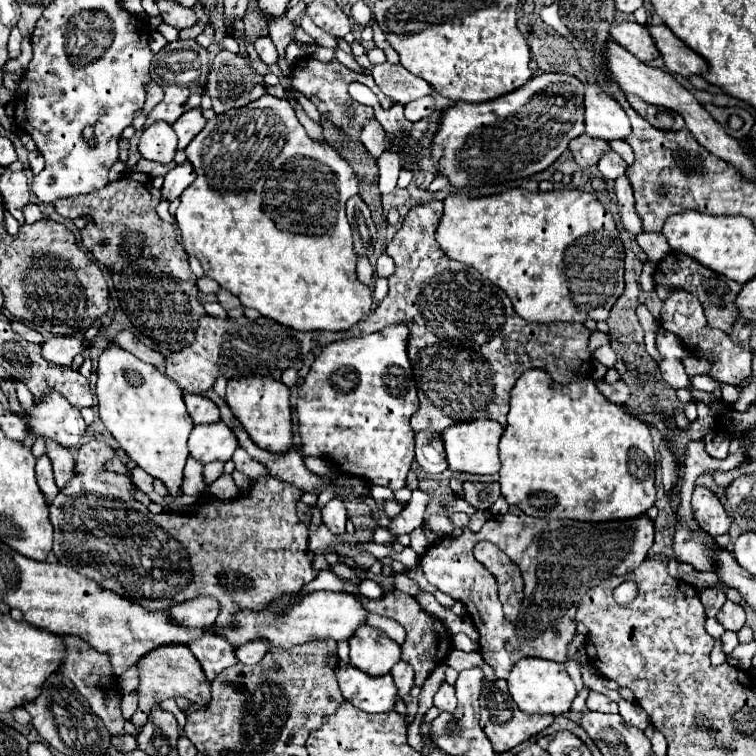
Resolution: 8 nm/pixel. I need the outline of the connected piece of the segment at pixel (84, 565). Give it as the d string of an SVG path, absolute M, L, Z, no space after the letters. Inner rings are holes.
M93 439L81 445L75 475L49 507L51 523L55 527L53 553L61 565L69 565L103 589L153 611L167 609L199 595L215 597L221 605L217 617L219 629L231 629L231 619L237 609L259 611L273 597L279 597L279 593L295 593L317 575L307 559L307 525L297 517L297 501L303 495L301 489L277 481L275 477L259 477L251 479L249 489L237 499L219 501L207 497L195 505L197 509L207 511L195 511L191 515L173 511L151 513L133 497L129 475L107 471L105 463L113 457L115 449L111 449L103 439ZM249 591L255 591L255 597L249 597Z

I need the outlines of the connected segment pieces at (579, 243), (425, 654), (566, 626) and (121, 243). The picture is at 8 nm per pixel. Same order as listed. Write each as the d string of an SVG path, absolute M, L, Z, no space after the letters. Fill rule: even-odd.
M515 187L497 195L467 197L461 191L451 191L443 199L443 207L445 211L435 233L441 249L455 261L477 269L483 277L501 287L525 321L605 321L623 293L623 243L611 213L607 213L591 193L579 189L531 193Z
M391 591L391 593L385 593L379 601L369 601L365 597L361 597L361 601L365 601L365 607L371 611L371 613L377 613L377 615L385 615L385 617L391 617L395 619L397 623L401 623L407 631L407 639L405 639L405 649L401 649L401 659L411 663L411 667L415 669L415 685L423 685L425 679L431 675L431 671L447 657L447 653L453 649L453 635L449 637L449 631L447 627L439 621L439 619L433 619L429 617L421 605L407 593L401 593L401 591Z
M509 507L505 515L487 519L481 531L477 533L465 529L459 537L437 539L437 543L431 545L427 553L421 557L421 569L431 585L435 585L439 591L451 595L455 601L461 601L467 607L467 613L481 635L479 645L481 645L481 655L485 663L491 665L491 669L499 679L507 679L513 665L523 657L541 657L541 659L563 663L567 659L565 647L575 635L577 597L581 597L587 589L599 585L601 581L609 579L611 575L625 575L637 569L641 561L647 557L647 551L653 545L653 537L655 537L655 525L647 515L621 519L621 521L603 521L603 523L585 523L585 521L571 521L571 519L545 521L545 519L529 517L517 507ZM479 541L491 541L505 555L509 555L509 559L517 563L517 567L521 569L521 575L525 581L525 597L523 597L521 613L515 623L509 623L503 617L503 609L497 593L499 589L497 581L489 579L489 569L473 557L473 547Z
M125 175L107 183L101 191L57 199L53 205L65 217L75 219L75 211L83 211L95 219L93 243L85 243L85 249L111 271L121 309L131 323L153 343L173 351L193 343L205 307L199 301L197 277L189 269L189 257L177 241L175 225L155 213L159 201L159 189Z

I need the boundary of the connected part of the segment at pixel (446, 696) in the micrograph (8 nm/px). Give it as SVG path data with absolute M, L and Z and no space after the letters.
M447 681L441 683L439 691L435 693L435 707L439 707L441 711L453 711L457 705L457 699L455 699L455 687L449 685Z

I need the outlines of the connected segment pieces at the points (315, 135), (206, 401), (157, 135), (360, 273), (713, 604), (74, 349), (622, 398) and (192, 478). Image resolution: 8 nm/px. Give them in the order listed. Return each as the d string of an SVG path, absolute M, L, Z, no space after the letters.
M296 104L294 109L295 109L297 118L305 128L308 135L314 140L323 142L324 138L323 138L322 127L316 124L313 120L309 119L309 117L307 117L305 111L303 110L300 104Z
M185 393L183 399L185 399L187 411L195 423L217 423L217 421L221 421L219 407L209 397Z
M157 121L151 127L147 127L139 139L139 153L149 161L171 163L175 151L177 135L173 127L169 127L165 121Z
M359 257L359 261L357 261L357 277L365 285L373 283L373 267L371 267L367 257Z
M719 581L717 587L709 587L709 589L703 589L699 593L699 599L707 609L707 617L715 617L717 611L721 609L721 605L725 603L725 599L727 599L725 589L727 589L727 585L723 581Z
M55 335L49 341L41 343L41 355L45 361L49 363L57 363L57 365L71 365L73 357L81 351L83 341L79 341L77 337L63 337L63 335Z
M619 379L615 383L599 383L597 389L601 389L601 393L605 397L609 397L609 399L613 399L617 403L625 403L629 399L629 393L631 393L629 385L623 379Z
M193 457L187 459L187 465L183 469L183 483L181 483L181 491L185 495L201 495L207 491L207 485L203 483L203 475L201 475L203 465L199 461L195 461Z

